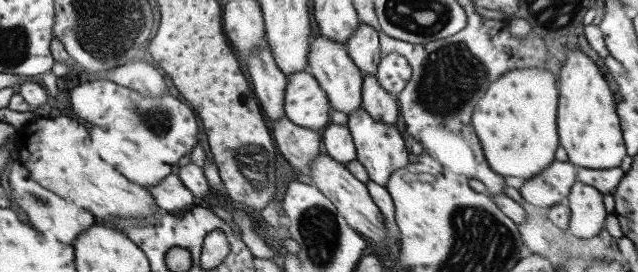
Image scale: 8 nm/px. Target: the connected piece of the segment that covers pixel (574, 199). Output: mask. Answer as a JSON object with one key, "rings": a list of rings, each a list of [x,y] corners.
{"rings":[[[576,181],[564,203],[570,208],[567,231],[573,236],[593,238],[603,230],[608,213],[604,207],[602,192],[594,186]]]}

